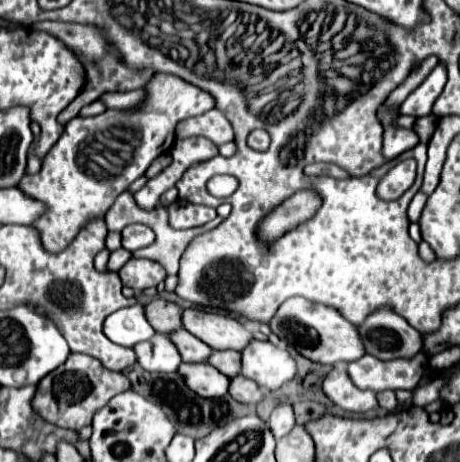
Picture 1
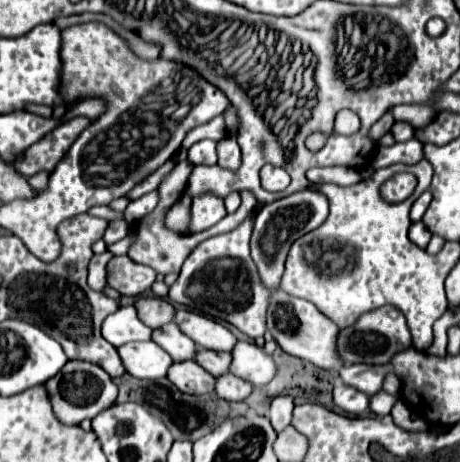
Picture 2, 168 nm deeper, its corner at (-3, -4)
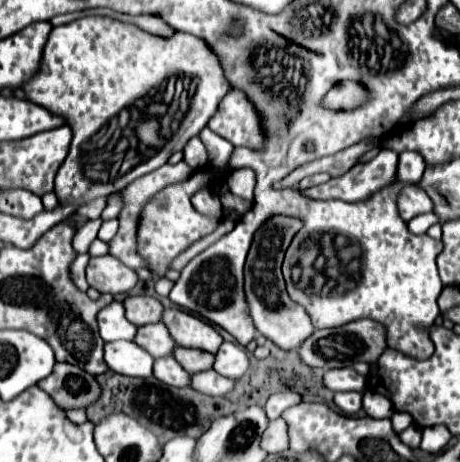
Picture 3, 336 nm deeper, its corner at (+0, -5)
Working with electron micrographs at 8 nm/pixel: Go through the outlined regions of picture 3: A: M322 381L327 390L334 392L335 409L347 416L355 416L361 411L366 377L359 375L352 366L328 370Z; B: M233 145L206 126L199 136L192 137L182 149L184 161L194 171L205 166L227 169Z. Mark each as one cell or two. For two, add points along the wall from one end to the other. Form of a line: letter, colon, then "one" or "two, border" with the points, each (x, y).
A: two, border (361, 392), (347, 390), (334, 393)
B: two, border (199, 136), (205, 148), (209, 164)

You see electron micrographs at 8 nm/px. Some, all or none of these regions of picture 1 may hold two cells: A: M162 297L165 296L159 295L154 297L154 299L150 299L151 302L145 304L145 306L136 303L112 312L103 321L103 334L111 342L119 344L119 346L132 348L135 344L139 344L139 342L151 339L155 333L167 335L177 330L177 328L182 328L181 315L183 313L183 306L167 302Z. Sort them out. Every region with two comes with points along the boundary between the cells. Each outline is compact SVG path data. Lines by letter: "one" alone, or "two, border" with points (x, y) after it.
A: two, border (144, 306), (143, 312), (146, 321), (156, 332)

